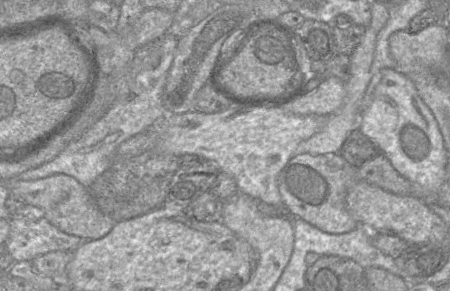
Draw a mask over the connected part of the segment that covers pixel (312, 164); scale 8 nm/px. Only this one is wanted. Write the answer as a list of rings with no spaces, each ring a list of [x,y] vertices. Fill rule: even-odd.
[[[339,153],[312,155],[294,154],[277,178],[283,205],[293,218],[301,218],[321,231],[342,234],[360,224],[346,206],[349,188],[358,180],[358,168],[348,163]]]

